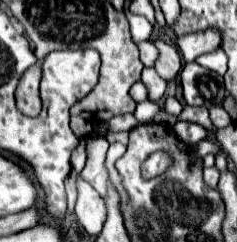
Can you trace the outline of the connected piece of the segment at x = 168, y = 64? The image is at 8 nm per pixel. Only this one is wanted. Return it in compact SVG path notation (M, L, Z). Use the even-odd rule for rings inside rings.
M153 38L151 42L159 50L159 56L157 56L157 62L155 62L157 74L161 78L165 78L165 80L173 80L181 70L181 54L179 54L179 50L175 46L167 44L161 38Z

